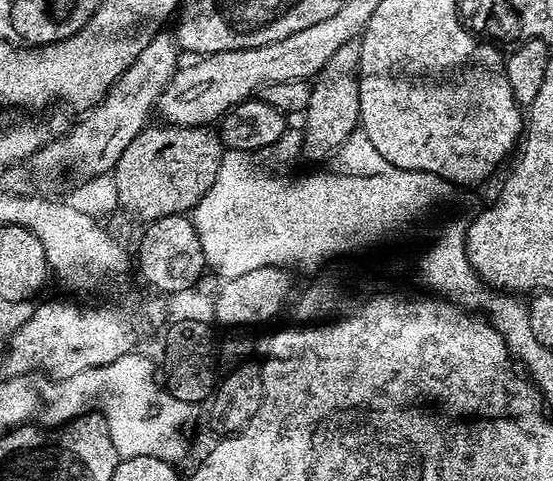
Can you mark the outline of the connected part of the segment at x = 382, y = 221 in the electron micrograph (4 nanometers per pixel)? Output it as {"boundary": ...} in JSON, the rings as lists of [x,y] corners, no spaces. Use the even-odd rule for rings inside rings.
{"boundary":[[[360,129],[352,132],[319,167],[322,168],[319,171],[312,172],[311,175],[302,175],[299,179],[287,178],[283,183],[275,183],[273,180],[260,180],[258,177],[254,177],[254,173],[250,173],[246,169],[242,171],[242,179],[240,179],[238,165],[234,165],[234,163],[230,165],[230,159],[223,155],[220,162],[218,162],[217,173],[212,185],[206,190],[204,197],[195,205],[191,216],[194,229],[197,231],[197,237],[200,239],[201,252],[205,257],[207,268],[218,274],[219,278],[231,279],[232,277],[240,277],[241,274],[248,273],[249,270],[264,269],[265,267],[293,269],[295,272],[297,272],[296,270],[315,270],[314,272],[317,272],[319,270],[317,267],[321,263],[326,263],[329,259],[336,258],[337,255],[371,255],[374,259],[383,259],[388,266],[395,267],[398,271],[414,271],[415,277],[426,286],[423,288],[429,289],[435,296],[449,299],[454,295],[450,302],[461,307],[463,311],[480,313],[482,308],[486,307],[486,303],[478,303],[478,299],[482,299],[482,295],[486,295],[486,284],[478,278],[478,274],[474,272],[466,256],[466,229],[469,227],[471,220],[471,216],[466,215],[466,210],[469,209],[470,203],[461,195],[463,192],[455,184],[448,183],[439,175],[433,175],[427,171],[413,171],[412,169],[394,167],[392,161],[384,161],[384,157],[380,157],[380,153],[376,153],[376,145],[372,145]]]}

